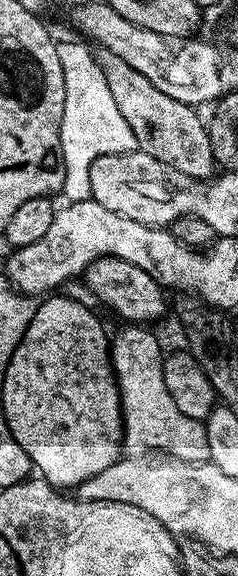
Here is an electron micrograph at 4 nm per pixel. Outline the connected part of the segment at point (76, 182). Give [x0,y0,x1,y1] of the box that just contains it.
[57,41,136,202]

